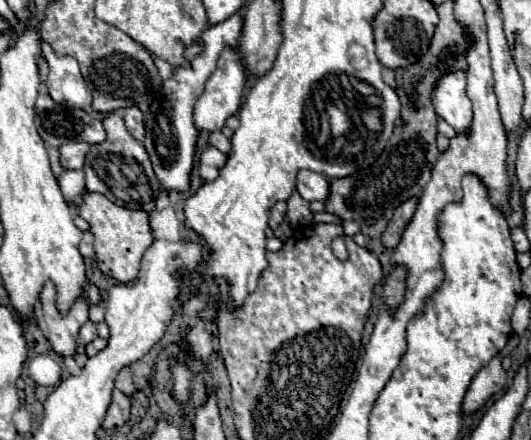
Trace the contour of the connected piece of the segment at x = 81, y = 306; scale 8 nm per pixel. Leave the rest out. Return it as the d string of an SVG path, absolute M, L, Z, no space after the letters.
M47 281L41 289L41 315L39 315L39 329L45 333L49 343L53 345L55 353L59 355L73 355L75 353L75 339L77 331L89 321L87 317L87 301L85 297L77 297L67 313L61 313L55 303L57 289L51 281Z

